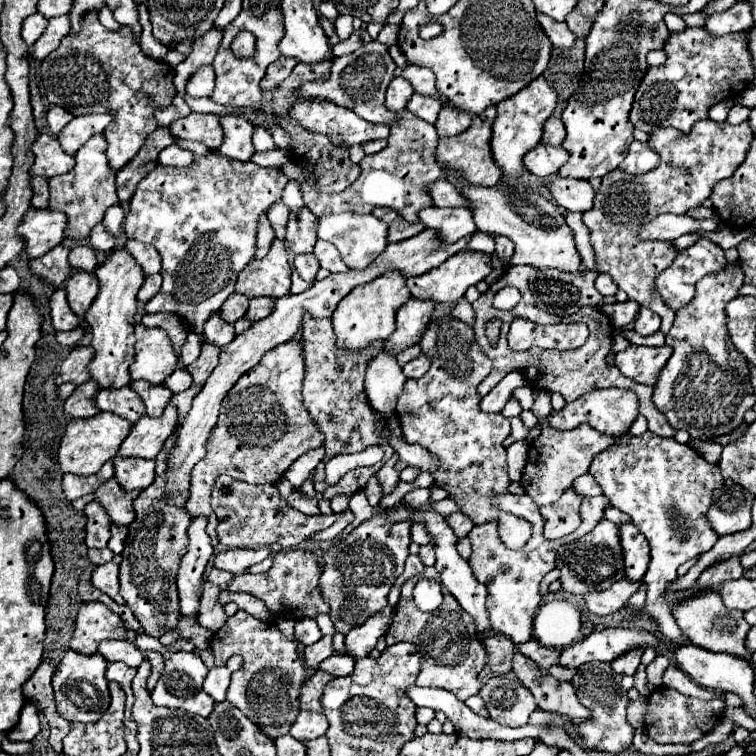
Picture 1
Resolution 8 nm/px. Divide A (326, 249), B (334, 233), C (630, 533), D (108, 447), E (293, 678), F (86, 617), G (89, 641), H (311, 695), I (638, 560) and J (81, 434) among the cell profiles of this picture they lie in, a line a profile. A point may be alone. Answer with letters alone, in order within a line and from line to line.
A
B
C I
D J
E
F G
H

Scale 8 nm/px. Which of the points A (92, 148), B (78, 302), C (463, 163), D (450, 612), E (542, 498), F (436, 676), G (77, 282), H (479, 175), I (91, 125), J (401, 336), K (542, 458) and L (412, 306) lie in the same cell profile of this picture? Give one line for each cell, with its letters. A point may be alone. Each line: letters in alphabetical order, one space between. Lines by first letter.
A
B G
C H
D F
E K
I
J L

